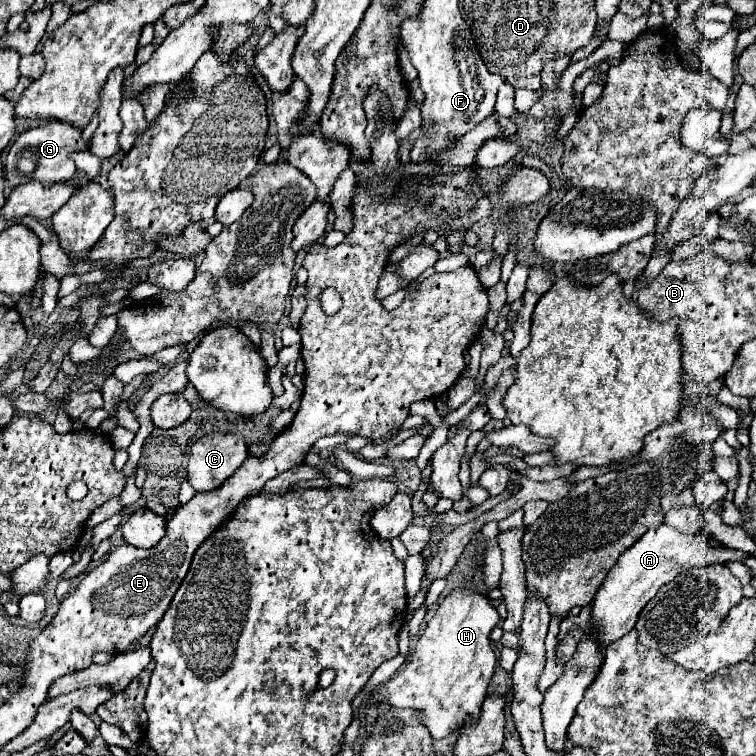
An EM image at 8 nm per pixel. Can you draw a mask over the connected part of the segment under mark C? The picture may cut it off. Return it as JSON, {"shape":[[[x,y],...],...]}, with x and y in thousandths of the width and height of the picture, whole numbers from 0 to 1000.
{"shape":[[[278,574],[254,587],[249,611],[249,635],[257,651],[291,646],[328,606],[317,574]]]}

